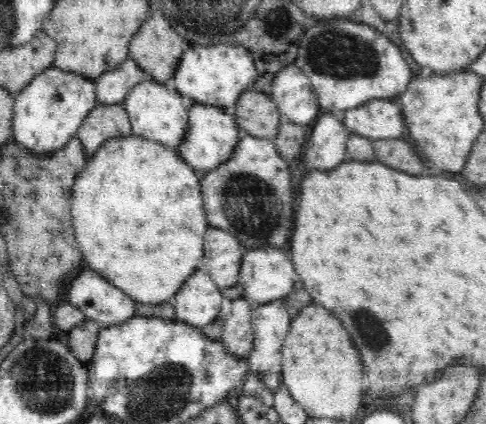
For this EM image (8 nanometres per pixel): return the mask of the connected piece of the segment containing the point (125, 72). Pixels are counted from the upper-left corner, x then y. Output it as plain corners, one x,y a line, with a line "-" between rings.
125,58
118,66
93,81
98,103
123,105
124,97
127,97
130,89
147,79
133,58

